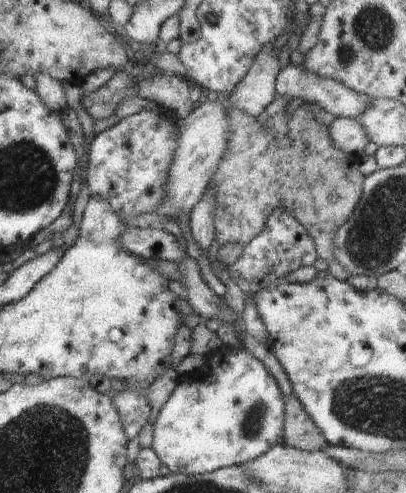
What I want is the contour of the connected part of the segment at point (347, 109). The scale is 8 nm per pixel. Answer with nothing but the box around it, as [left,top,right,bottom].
[276,63,371,119]

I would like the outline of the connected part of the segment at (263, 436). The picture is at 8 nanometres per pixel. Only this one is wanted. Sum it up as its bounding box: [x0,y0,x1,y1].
[151,345,286,475]

